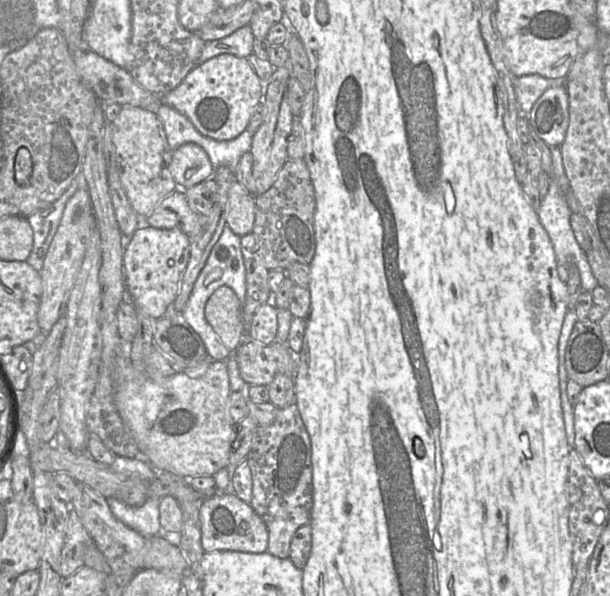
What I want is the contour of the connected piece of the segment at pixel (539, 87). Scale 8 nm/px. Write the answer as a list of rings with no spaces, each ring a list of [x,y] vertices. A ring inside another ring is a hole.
[[[538,74],[514,78],[513,86],[521,116],[528,116],[539,97],[552,85],[562,85],[563,80],[549,80]]]

